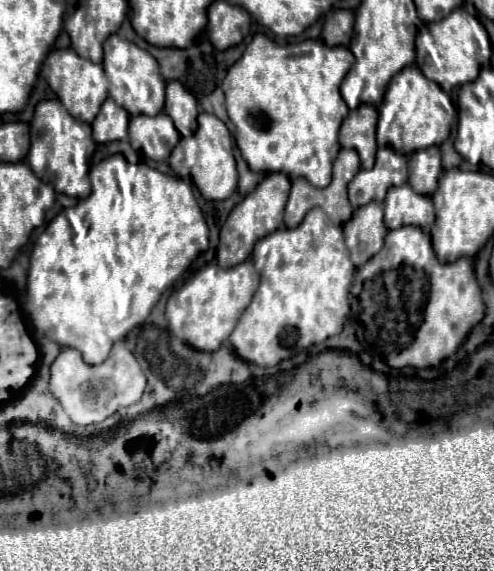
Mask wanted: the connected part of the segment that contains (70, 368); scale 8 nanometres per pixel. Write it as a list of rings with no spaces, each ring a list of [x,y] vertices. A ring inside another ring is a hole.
[[[117,342],[111,350],[111,356],[101,366],[89,366],[83,362],[79,350],[63,348],[51,366],[49,390],[61,402],[63,410],[75,424],[87,426],[87,424],[103,422],[105,418],[115,414],[119,408],[139,402],[143,396],[145,384],[147,380],[145,380],[145,374],[141,372],[139,362],[135,360],[131,350],[123,342]],[[91,382],[93,382],[93,390],[91,390],[93,394],[89,394]]]

